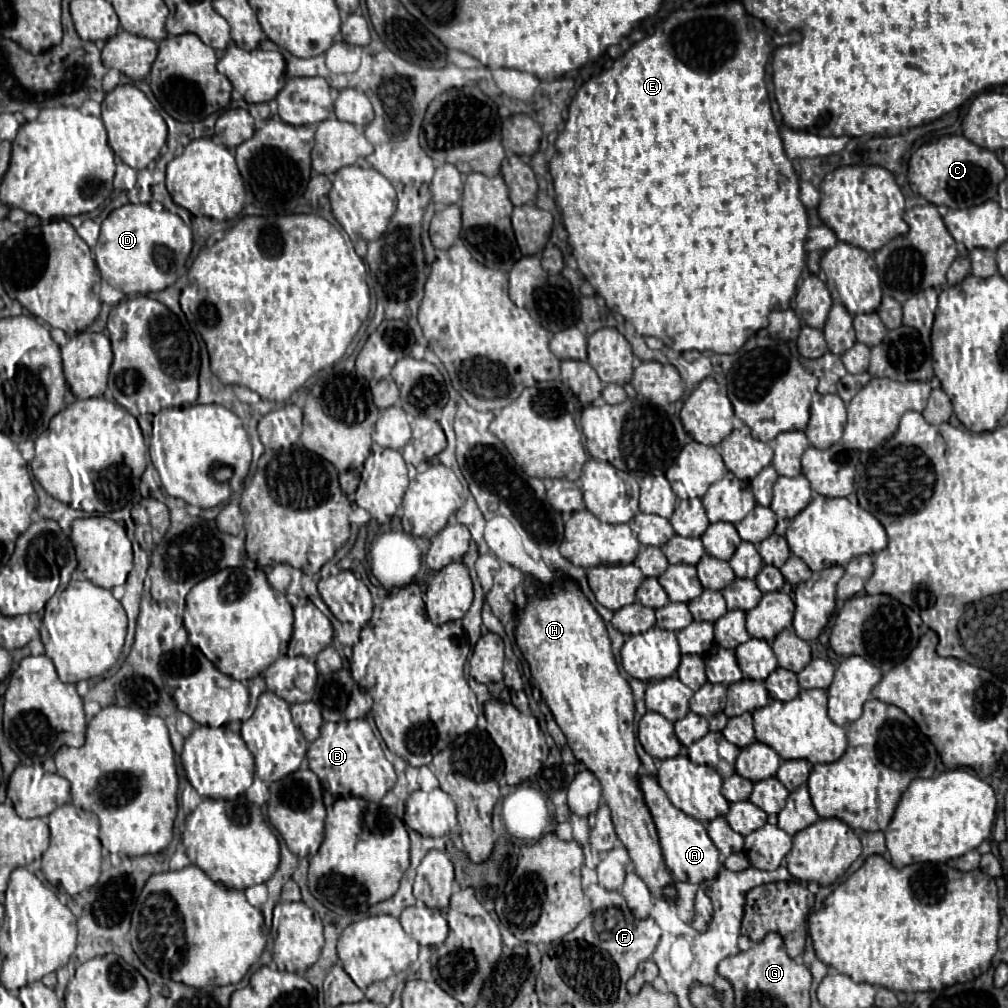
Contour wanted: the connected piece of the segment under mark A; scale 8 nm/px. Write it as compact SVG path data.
M641 776L641 790L645 794L645 802L647 808L653 814L657 832L659 832L659 842L663 848L663 856L667 862L667 868L673 874L675 882L691 882L691 884L701 884L707 880L717 878L719 870L721 870L721 860L719 860L719 850L715 848L713 840L709 838L705 826L683 814L679 808L675 808L671 804L671 800L667 798L667 794L663 792L663 788L657 784L657 780L649 778L649 776Z

